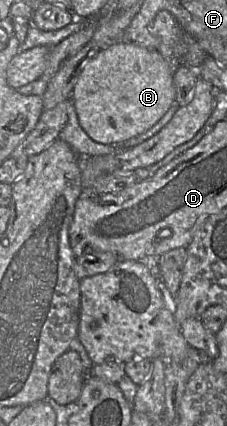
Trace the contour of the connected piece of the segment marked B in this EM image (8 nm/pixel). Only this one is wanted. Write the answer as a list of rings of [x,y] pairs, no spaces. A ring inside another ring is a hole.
[[[118,43],[100,50],[81,72],[71,100],[84,131],[96,142],[121,145],[154,126],[175,103],[174,66],[158,51],[133,43]]]

